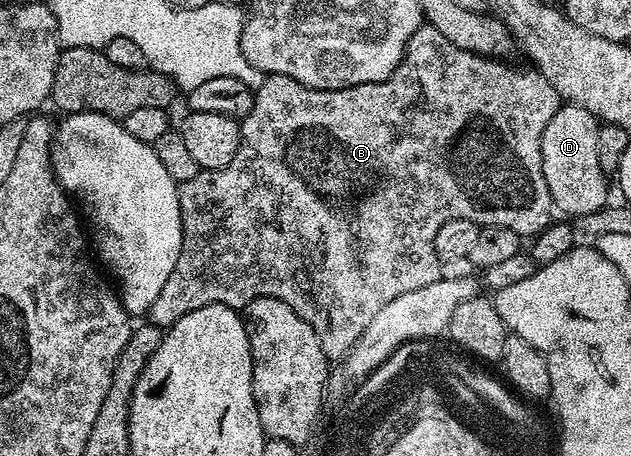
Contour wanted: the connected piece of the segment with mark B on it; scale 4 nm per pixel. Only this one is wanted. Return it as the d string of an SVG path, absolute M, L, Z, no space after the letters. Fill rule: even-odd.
M422 25L410 37L408 47L404 51L404 60L396 66L394 73L381 83L354 85L341 91L323 91L322 89L310 89L290 77L265 75L262 85L258 85L254 89L254 105L250 109L250 113L246 113L246 117L240 120L240 144L238 145L238 153L234 153L234 161L230 161L230 165L226 165L226 169L201 170L190 181L179 184L180 216L182 217L182 233L184 234L182 249L178 253L178 265L174 265L174 273L170 273L166 285L162 285L162 293L158 293L154 305L150 305L146 316L147 322L153 323L156 328L167 329L174 326L182 317L186 317L186 313L190 313L194 309L202 309L206 305L227 305L228 307L244 309L247 308L250 301L254 301L260 295L269 295L278 301L286 301L286 305L290 305L290 309L294 309L294 313L298 313L298 317L302 317L302 321L306 321L306 325L310 325L310 329L314 329L314 333L318 333L318 345L322 345L322 353L326 353L326 357L330 361L343 360L358 341L358 337L362 337L366 325L370 325L370 321L374 321L374 316L385 305L390 305L390 301L394 301L394 297L402 297L402 293L410 293L413 289L422 289L422 285L430 285L441 278L441 261L434 249L434 237L438 237L438 229L442 229L442 225L446 225L446 221L469 219L480 227L505 227L506 229L514 229L514 233L518 233L522 237L535 237L543 227L547 227L554 219L550 189L546 189L546 177L542 177L542 133L546 129L546 125L550 125L550 117L554 117L554 113L562 106L562 100L559 93L554 89L554 85L549 83L543 81L512 83L512 75L508 72L506 64L507 62L504 61L486 59L483 55L475 55L466 49L458 49L458 45L450 45L450 41L446 41L446 37L442 37L442 33L438 33L438 29Z

